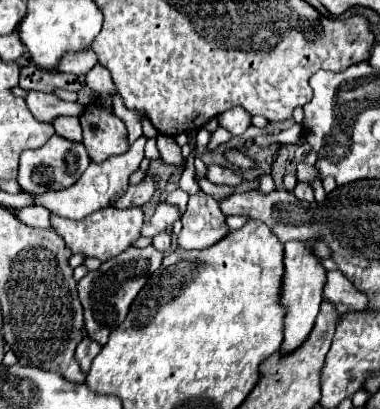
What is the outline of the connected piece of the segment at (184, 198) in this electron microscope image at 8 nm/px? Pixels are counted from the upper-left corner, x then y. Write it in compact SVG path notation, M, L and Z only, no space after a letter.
M177 188L173 192L171 192L166 198L166 202L176 205L179 208L181 214L185 213L182 212L182 208L185 208L187 206L188 200L189 195L181 188Z

